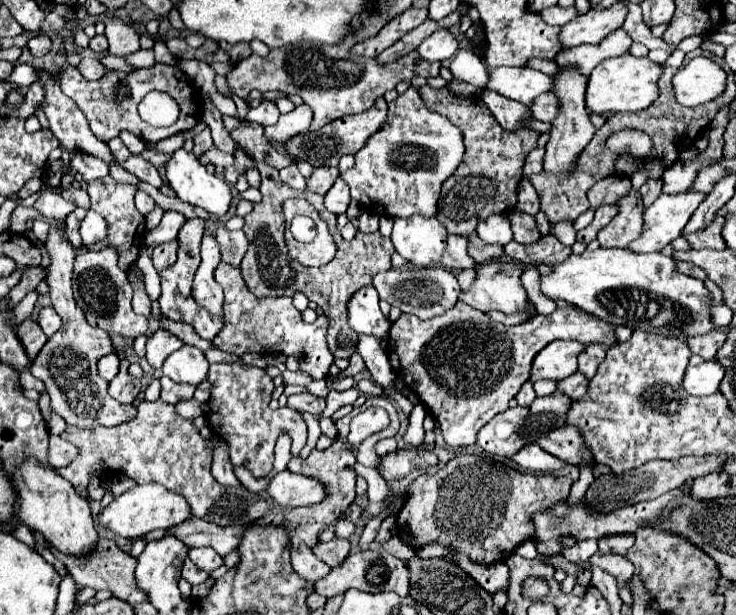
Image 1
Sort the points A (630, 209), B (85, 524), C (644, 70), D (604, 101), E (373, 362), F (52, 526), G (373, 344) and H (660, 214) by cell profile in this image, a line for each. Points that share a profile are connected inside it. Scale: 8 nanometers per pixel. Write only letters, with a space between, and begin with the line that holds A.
A
B F
C D
E G
H

